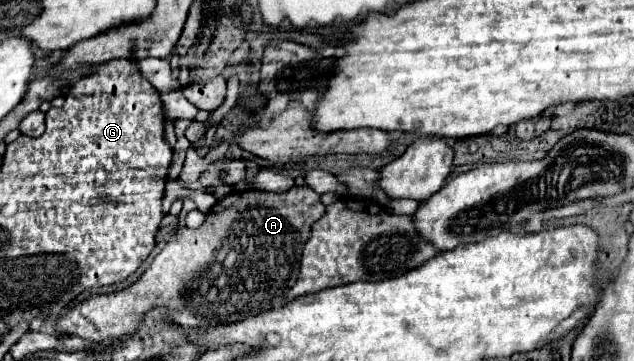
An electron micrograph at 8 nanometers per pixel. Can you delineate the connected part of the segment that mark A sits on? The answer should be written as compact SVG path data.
M293 187L287 193L233 191L215 203L199 229L177 229L177 233L153 259L153 263L139 277L139 281L135 281L125 291L91 295L89 299L77 303L63 317L59 317L55 329L61 335L77 335L89 343L101 343L107 339L121 339L133 335L141 325L143 313L153 307L165 307L165 319L185 329L231 325L233 321L241 321L245 317L269 311L281 305L291 287L295 285L299 275L301 249L309 237L311 225L323 213L325 205L311 187Z

